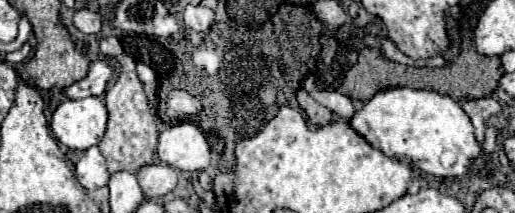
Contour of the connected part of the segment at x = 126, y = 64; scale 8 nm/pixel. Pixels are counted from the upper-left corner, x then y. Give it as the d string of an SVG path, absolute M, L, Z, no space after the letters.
M109 37L101 41L101 55L115 57L121 63L121 73L117 75L117 81L113 87L105 93L105 105L109 109L109 123L107 133L98 144L102 155L107 161L109 175L115 175L117 171L129 171L137 173L141 167L153 163L153 155L157 149L157 125L153 121L153 115L147 105L147 97L143 91L143 83L139 81L135 73L135 59L125 55L121 49L121 43L117 37Z

